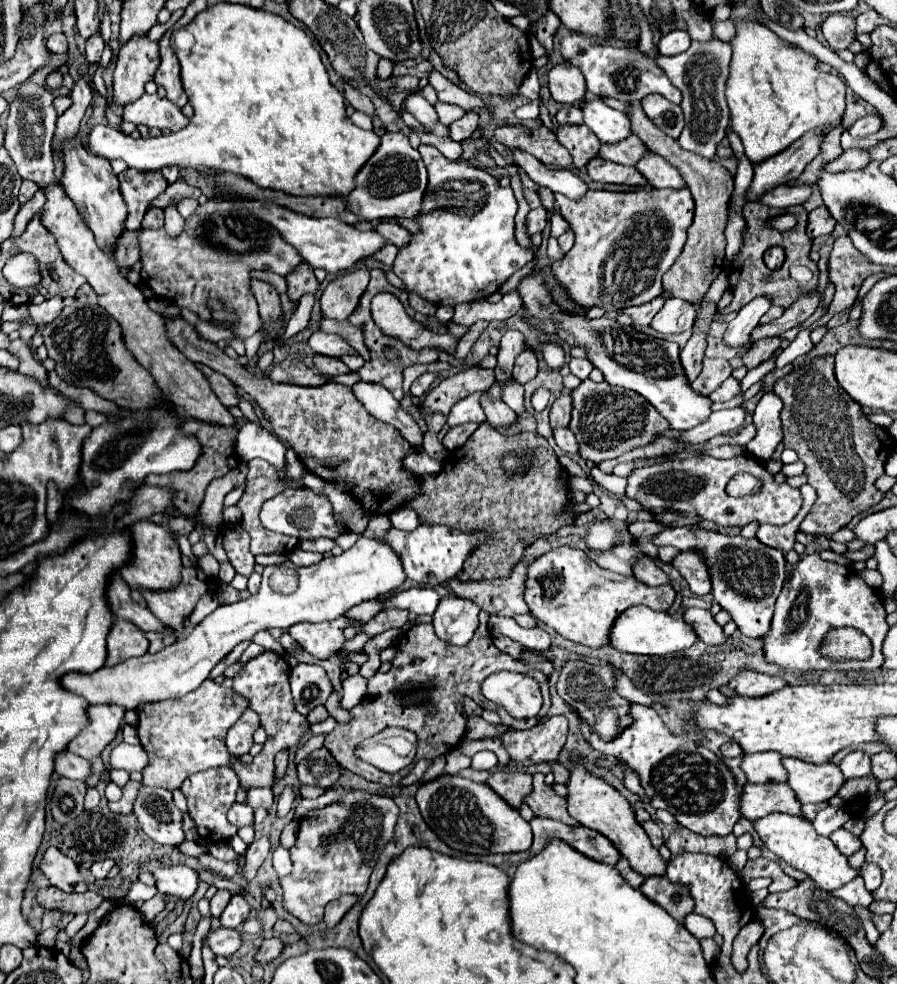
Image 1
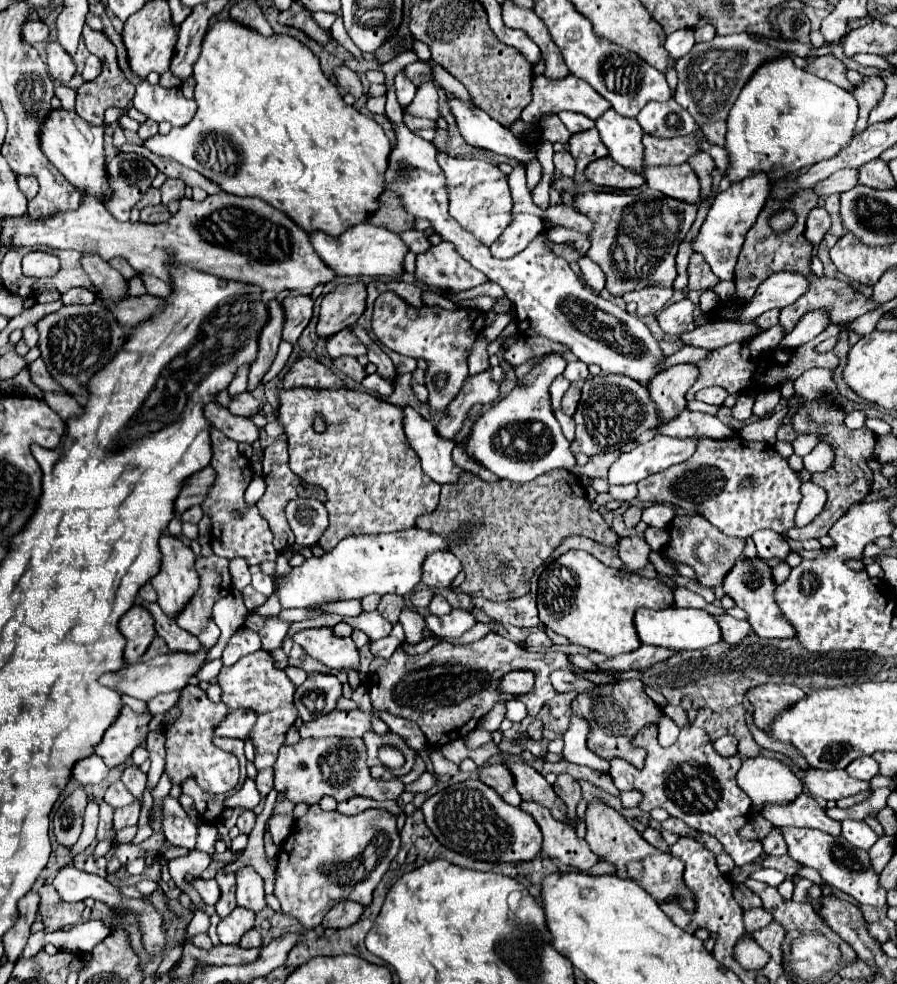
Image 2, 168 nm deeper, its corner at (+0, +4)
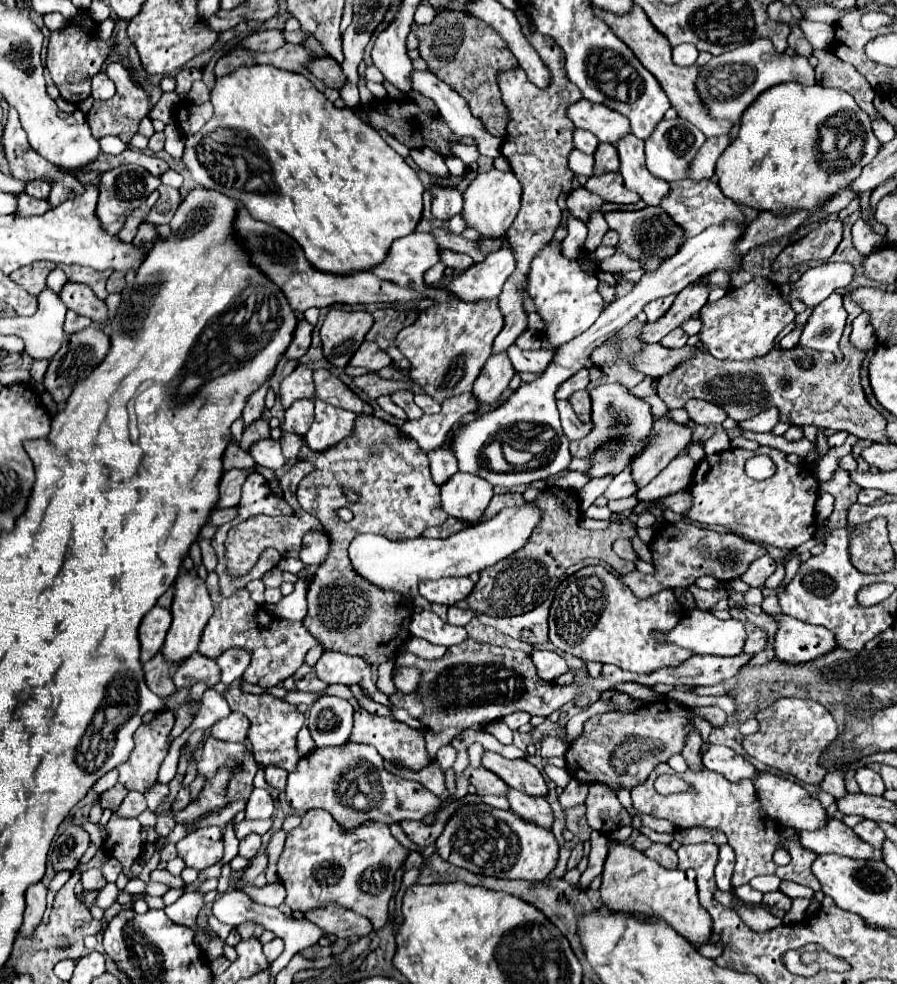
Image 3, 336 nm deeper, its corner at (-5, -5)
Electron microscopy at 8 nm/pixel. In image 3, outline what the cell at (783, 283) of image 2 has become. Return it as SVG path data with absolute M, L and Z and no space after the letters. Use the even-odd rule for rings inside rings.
M823 263L819 267L807 269L797 281L791 283L791 293L785 295L785 301L803 301L813 311L813 307L817 307L833 291L847 289L853 273L855 269L849 263Z

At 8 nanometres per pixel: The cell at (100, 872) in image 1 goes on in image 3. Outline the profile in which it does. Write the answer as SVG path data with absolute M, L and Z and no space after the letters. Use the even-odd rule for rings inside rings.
M87 869L87 871L83 871L81 883L83 883L83 889L103 889L107 885L101 869Z

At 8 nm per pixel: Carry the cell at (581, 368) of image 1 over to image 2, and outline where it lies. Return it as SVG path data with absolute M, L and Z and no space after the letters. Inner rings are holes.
M580 360L576 362L570 362L566 372L564 372L564 378L570 380L570 382L576 382L576 380L586 380L588 378L588 366L582 364Z

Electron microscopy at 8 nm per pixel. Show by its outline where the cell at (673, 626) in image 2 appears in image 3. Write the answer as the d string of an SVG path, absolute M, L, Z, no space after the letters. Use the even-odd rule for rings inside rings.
M695 609L689 615L685 615L677 627L673 627L671 631L663 633L663 631L653 631L651 633L655 637L655 641L663 641L663 643L671 643L677 647L683 647L695 655L717 655L717 657L735 657L741 653L743 649L743 623L735 621L735 619L727 619L721 621L717 619L711 611L701 611Z

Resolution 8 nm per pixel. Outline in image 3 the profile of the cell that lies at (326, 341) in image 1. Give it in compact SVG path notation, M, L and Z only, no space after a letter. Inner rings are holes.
M363 341L363 345L351 357L349 367L365 367L369 371L379 371L381 367L387 367L389 363L391 363L391 357L385 351L381 351L377 343Z

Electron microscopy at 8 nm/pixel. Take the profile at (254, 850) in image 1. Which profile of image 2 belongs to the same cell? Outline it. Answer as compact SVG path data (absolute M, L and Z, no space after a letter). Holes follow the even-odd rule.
M240 868L236 876L236 904L252 912L262 912L266 908L262 878L252 868Z

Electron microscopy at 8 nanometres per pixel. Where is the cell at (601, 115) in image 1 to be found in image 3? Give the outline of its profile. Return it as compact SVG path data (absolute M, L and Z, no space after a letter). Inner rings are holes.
M633 133L625 135L615 145L621 167L619 173L623 175L623 181L627 183L627 189L635 191L647 205L659 205L661 197L667 195L667 181L655 177L645 167L645 153L643 153L643 141L635 137Z

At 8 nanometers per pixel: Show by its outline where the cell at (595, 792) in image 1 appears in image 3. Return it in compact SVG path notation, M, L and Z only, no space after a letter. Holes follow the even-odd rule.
M607 839L607 859L601 873L601 899L611 911L629 911L641 915L657 915L665 919L679 935L683 935L695 947L707 943L711 935L711 915L701 907L695 893L695 871L665 869L657 861L651 861L645 853L637 851L633 845L623 845Z

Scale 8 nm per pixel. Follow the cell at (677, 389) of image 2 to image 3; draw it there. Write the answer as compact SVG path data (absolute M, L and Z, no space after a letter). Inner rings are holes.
M669 417L655 419L653 431L655 435L651 437L649 445L631 463L639 487L647 485L653 477L657 477L669 465L669 461L687 447L693 433L691 427L675 423Z

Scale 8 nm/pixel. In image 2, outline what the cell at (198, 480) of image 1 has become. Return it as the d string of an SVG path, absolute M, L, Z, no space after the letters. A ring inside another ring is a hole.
M212 428L212 466L216 470L216 484L210 488L208 498L204 500L202 508L212 520L212 536L214 540L222 544L212 544L212 550L216 556L224 558L244 558L248 564L260 564L264 560L276 560L278 552L272 546L272 532L266 524L266 520L258 514L256 506L248 506L244 500L244 492L254 476L250 460L238 452L238 444L218 432L218 428ZM234 512L240 512L240 516L234 516Z

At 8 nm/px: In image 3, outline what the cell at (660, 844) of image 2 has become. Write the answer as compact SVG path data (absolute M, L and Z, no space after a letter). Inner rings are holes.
M653 843L645 855L653 861L657 861L659 865L667 867L667 869L675 869L677 867L677 853L669 847L669 845L661 845L661 843Z

